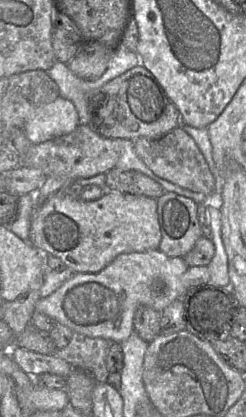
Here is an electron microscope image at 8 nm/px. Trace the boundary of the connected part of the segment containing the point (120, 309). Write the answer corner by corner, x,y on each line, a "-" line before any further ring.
158,249
123,253
98,273
76,272
51,295
40,298
35,305
35,311
47,315
76,333
122,343
134,332
134,315
139,307
148,306
161,312
186,293
184,274
188,269
189,266
182,257
170,257

